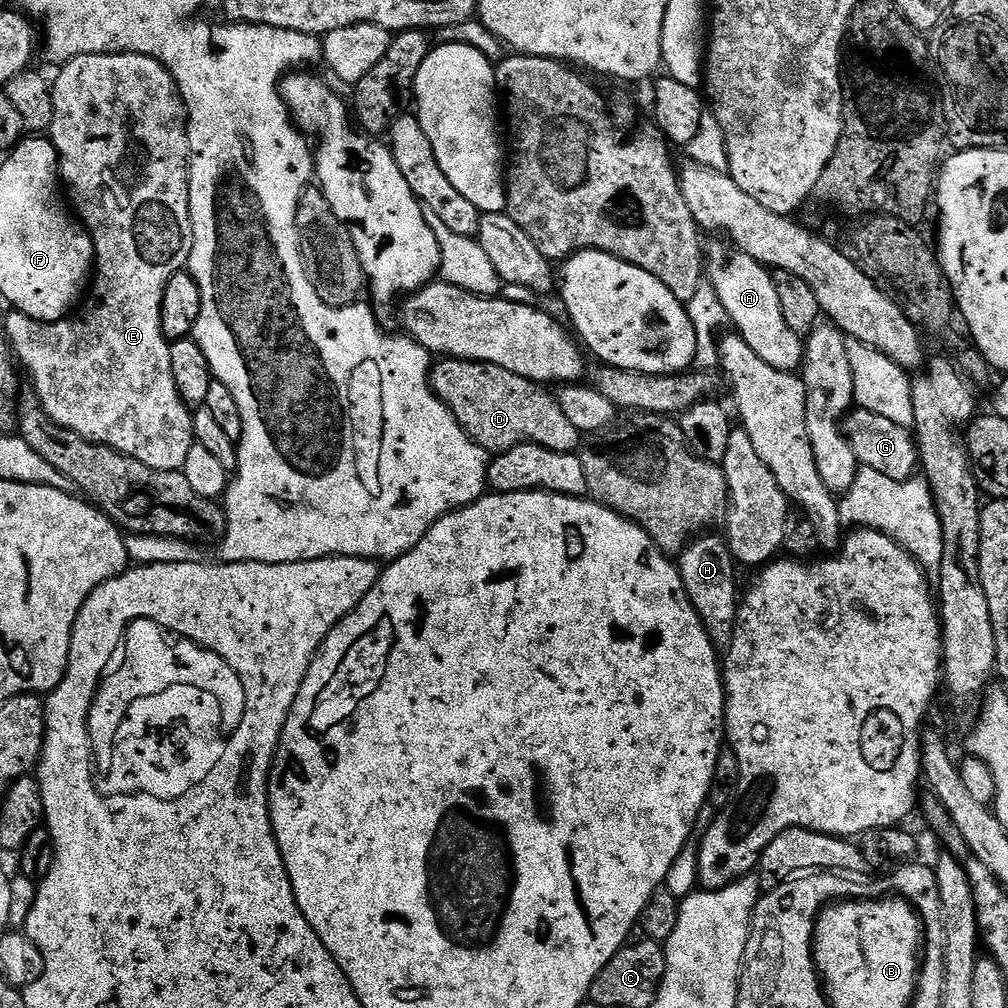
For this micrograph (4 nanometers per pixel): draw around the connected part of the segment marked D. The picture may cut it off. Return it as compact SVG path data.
M444 358L433 367L430 377L436 397L451 410L454 418L466 430L468 437L489 454L499 454L519 444L546 446L546 450L576 452L582 444L582 434L562 414L562 406L547 387L510 374L502 366L483 364L480 360Z

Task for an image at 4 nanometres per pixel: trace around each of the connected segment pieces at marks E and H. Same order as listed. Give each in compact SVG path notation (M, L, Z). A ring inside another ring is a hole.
M136 52L79 56L69 60L57 72L60 73L57 74L56 80L54 76L52 84L54 118L50 139L56 148L56 157L60 160L59 179L63 187L64 184L68 187L68 196L73 204L71 207L74 212L76 207L75 215L79 223L88 229L88 234L92 237L92 245L96 251L94 279L90 284L90 295L71 318L59 320L53 324L43 324L32 320L26 314L12 310L2 324L2 330L8 335L8 342L12 346L15 359L22 365L23 371L24 368L28 371L28 376L36 387L33 388L35 396L40 399L41 406L55 424L74 430L74 434L78 434L83 440L92 440L95 444L126 454L142 462L142 466L150 466L154 470L179 472L183 469L186 454L190 454L194 443L192 434L194 412L178 394L178 386L174 386L174 370L170 366L170 343L162 334L162 294L166 294L166 282L170 282L172 275L175 272L185 271L192 253L192 219L188 197L188 105L184 103L182 94L174 78L166 70L166 66L162 66L154 58L140 56Z
M704 534L692 541L679 555L678 567L683 584L686 586L686 594L694 610L698 610L713 644L717 649L726 650L734 638L742 588L737 585L736 568L738 569L738 566L728 548L727 541L721 535L720 537L712 535L716 534Z

